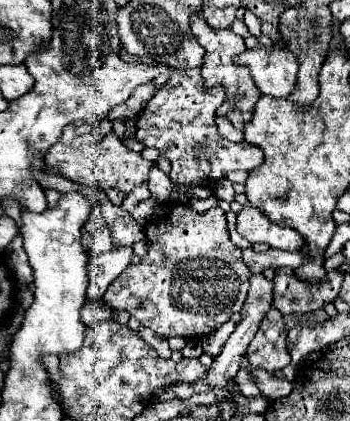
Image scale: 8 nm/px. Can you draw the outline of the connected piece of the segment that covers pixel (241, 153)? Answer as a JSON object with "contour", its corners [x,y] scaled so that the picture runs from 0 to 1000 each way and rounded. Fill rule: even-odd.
{"contour":[[[534,164],[534,169],[494,169],[477,188],[477,197],[449,211],[437,235],[409,254],[397,283],[391,283],[391,335],[414,349],[454,354],[483,382],[489,406],[483,425],[500,439],[574,439],[574,444],[609,444],[614,430],[637,425],[649,411],[694,401],[717,406],[751,387],[751,359],[711,344],[711,340],[660,340],[637,330],[614,302],[614,259],[643,240],[643,216],[631,207],[614,207],[609,216],[586,216],[574,202],[574,164]]]}

